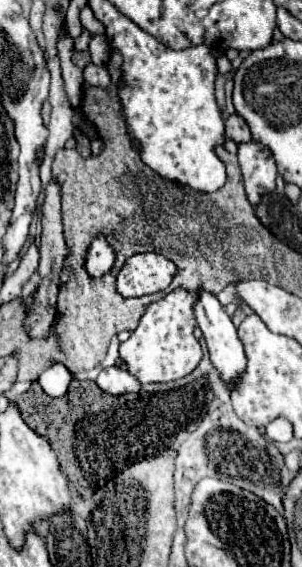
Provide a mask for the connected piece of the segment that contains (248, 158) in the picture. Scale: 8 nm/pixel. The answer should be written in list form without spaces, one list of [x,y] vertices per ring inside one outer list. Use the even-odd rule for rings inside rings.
[[[249,141],[239,145],[237,157],[245,181],[247,199],[251,205],[257,205],[263,193],[275,189],[277,167],[273,155],[271,151],[267,151],[267,147],[263,147],[263,143]]]

